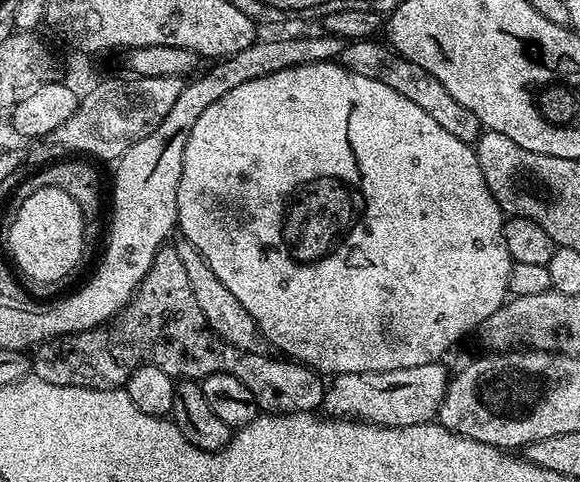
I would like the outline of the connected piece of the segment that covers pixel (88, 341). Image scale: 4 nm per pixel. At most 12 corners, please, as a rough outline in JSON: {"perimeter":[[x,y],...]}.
{"perimeter":[[173,245],[94,330],[35,346],[48,384],[117,390],[138,366],[231,373],[259,411],[321,407],[323,375],[211,328]]}

